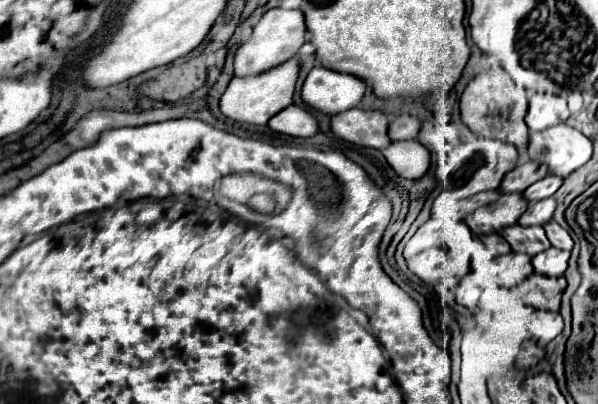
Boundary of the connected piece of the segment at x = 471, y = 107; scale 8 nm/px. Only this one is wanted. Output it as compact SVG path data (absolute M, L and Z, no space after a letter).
M498 68L484 70L474 80L470 80L470 84L466 86L466 90L460 98L460 114L462 114L462 122L478 136L510 142L510 144L518 146L520 154L524 154L526 142L528 142L528 126L524 122L528 100L522 92L518 92L518 90L512 92L508 88L514 88L512 78L508 74L498 72Z

